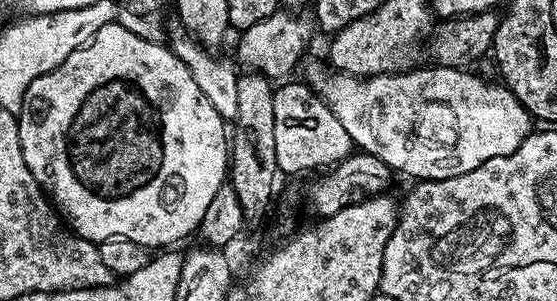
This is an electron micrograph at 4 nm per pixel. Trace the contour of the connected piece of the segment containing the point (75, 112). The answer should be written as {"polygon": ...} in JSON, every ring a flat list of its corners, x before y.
{"polygon":[[117,20,104,24,85,46,81,46,60,68,40,76,40,80,32,80,28,84,26,98,22,102,20,112,16,115,20,128,20,148,24,148,24,164,28,164,28,172,36,176,47,198,59,211,64,213,69,229,80,238,86,238,95,244,109,238,136,240,136,244,147,248,174,248,177,242,182,242,190,233,197,231,204,220,204,212,208,212,208,204,212,204,216,192,228,178,228,126,212,108,208,96,200,92,196,80,192,80,192,72,179,58,171,53,169,47,162,42,149,42,136,32,128,32]]}

